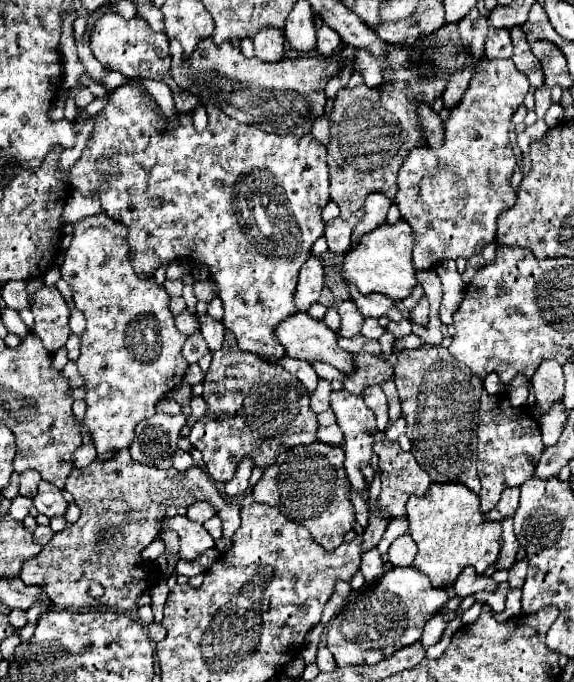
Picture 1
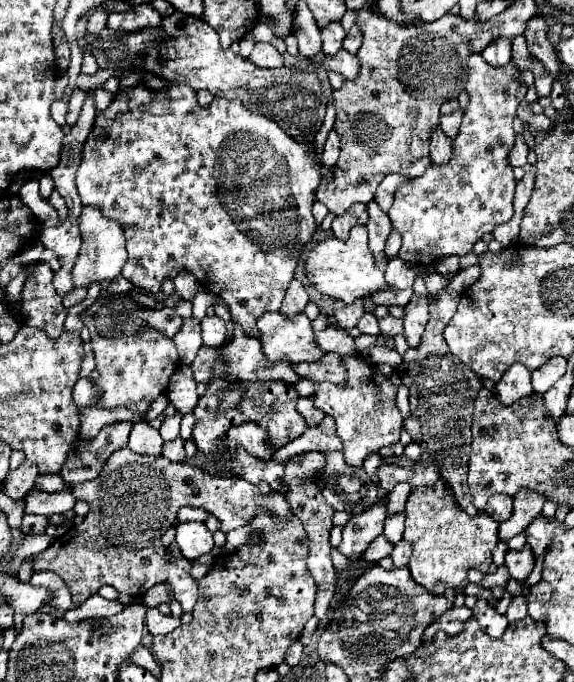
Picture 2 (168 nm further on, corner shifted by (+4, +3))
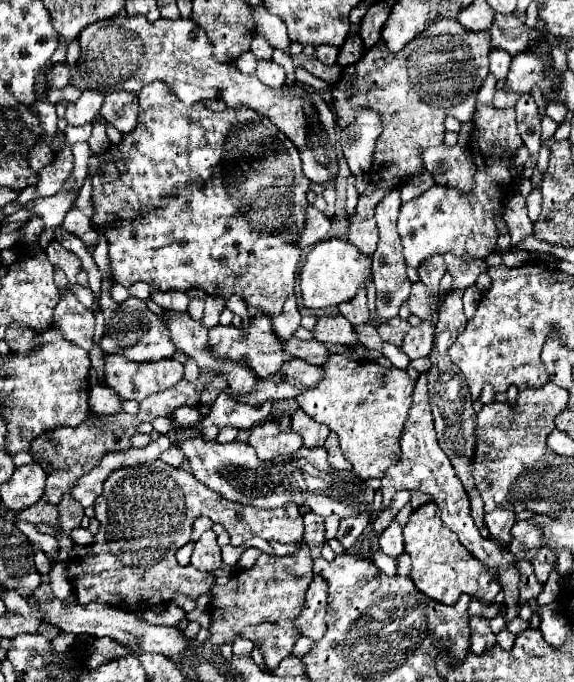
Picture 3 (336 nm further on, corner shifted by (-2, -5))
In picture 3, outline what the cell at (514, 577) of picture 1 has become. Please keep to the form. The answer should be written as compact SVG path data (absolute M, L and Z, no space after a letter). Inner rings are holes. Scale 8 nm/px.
M540 549L540 553L536 553L536 557L532 559L532 567L536 573L536 579L540 583L544 583L548 579L548 573L552 569L552 565L556 563L556 557L552 557L554 553L550 549Z

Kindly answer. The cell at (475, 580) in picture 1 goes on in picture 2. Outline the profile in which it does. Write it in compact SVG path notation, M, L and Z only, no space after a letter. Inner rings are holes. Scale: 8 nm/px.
M498 567L498 571L496 571L494 575L478 575L478 577L476 577L478 585L484 581L484 587L490 589L496 599L502 599L504 591L506 591L508 579L510 579L510 573L508 573L506 567Z

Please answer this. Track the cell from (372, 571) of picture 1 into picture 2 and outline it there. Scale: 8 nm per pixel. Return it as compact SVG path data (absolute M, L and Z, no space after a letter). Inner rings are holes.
M378 535L378 537L370 543L370 547L364 551L364 559L366 559L368 563L378 563L382 557L388 557L388 555L392 553L392 549L394 549L394 545L392 545L384 535Z

